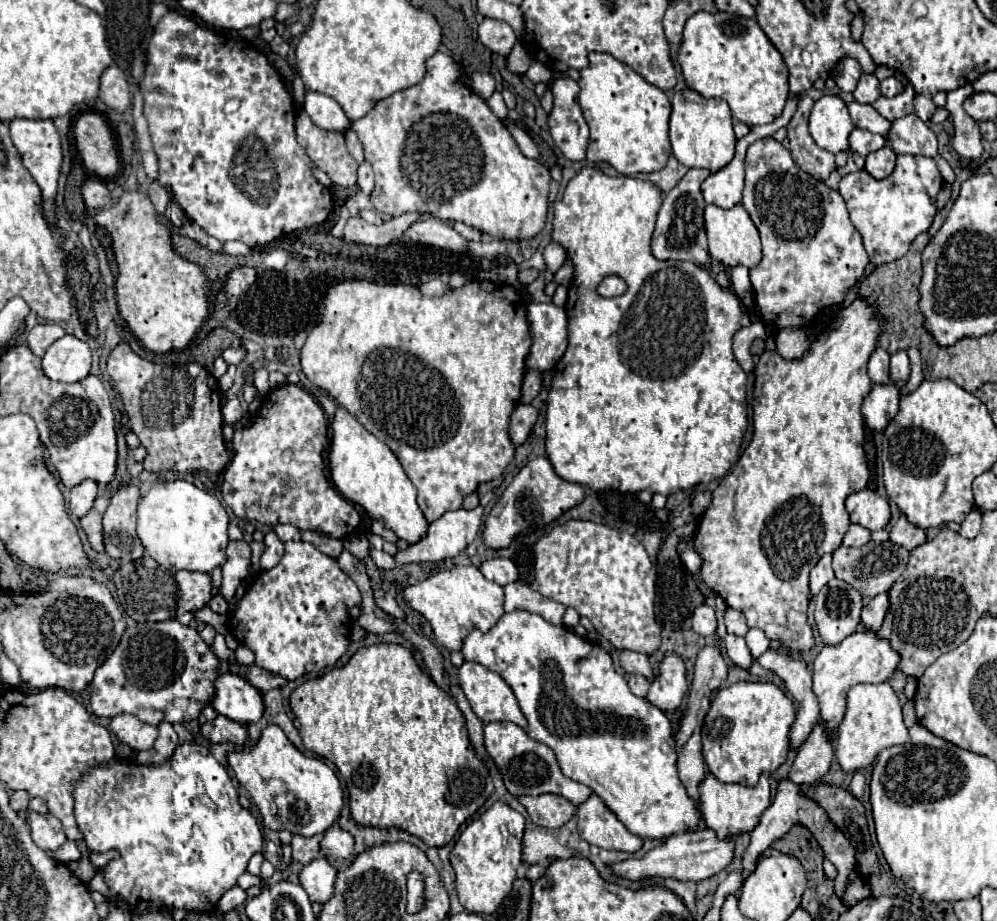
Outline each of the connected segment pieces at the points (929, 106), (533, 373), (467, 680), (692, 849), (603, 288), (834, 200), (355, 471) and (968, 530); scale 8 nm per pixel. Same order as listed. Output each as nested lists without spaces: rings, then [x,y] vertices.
[[[917,94],[917,96],[915,96],[913,106],[915,106],[915,114],[917,114],[923,122],[927,122],[927,120],[935,114],[935,110],[937,110],[937,106],[933,104],[933,100],[931,100],[929,96],[923,96],[923,94]]]
[[[529,370],[525,374],[525,382],[523,382],[523,396],[521,396],[521,404],[529,404],[541,390],[541,374],[537,370]]]
[[[465,662],[459,668],[459,686],[465,692],[473,712],[477,714],[477,718],[483,724],[499,720],[499,722],[513,722],[513,724],[517,724],[521,728],[527,726],[527,720],[525,720],[525,716],[523,716],[523,712],[519,708],[519,702],[517,702],[513,690],[507,686],[507,682],[499,674],[487,670],[485,666],[481,666],[477,662]]]
[[[711,828],[695,830],[695,832],[683,832],[667,838],[661,846],[647,852],[641,860],[629,858],[613,866],[615,874],[625,876],[629,880],[641,880],[641,878],[677,878],[677,880],[705,880],[717,872],[721,872],[731,860],[733,860],[735,842],[733,838],[719,840]]]
[[[617,275],[606,277],[598,286],[597,292],[603,297],[615,297],[623,294],[627,286],[622,278]]]
[[[761,138],[747,148],[745,156],[745,188],[741,204],[755,222],[761,242],[763,242],[763,260],[751,268],[751,284],[755,290],[757,306],[767,322],[777,324],[777,352],[791,360],[803,356],[809,348],[809,338],[803,332],[803,326],[825,306],[841,304],[847,290],[855,286],[865,272],[869,262],[867,252],[861,242],[861,234],[849,220],[845,200],[839,192],[827,188],[823,182],[815,180],[803,172],[791,158],[789,150],[775,138]]]
[[[337,408],[337,414],[331,422],[331,450],[329,450],[329,466],[331,480],[335,488],[351,502],[359,504],[373,520],[379,520],[387,530],[393,530],[397,538],[417,544],[427,536],[429,522],[423,512],[415,504],[417,490],[403,466],[389,450],[387,444],[377,440],[371,432],[367,432],[355,416],[351,416],[345,408]]]
[[[971,510],[967,518],[961,522],[961,536],[963,538],[975,538],[981,530],[981,510]]]

